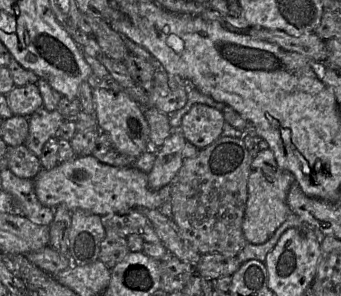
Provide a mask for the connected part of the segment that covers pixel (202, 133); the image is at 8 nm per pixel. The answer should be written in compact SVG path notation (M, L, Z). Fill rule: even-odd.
M195 104L182 117L181 129L186 141L202 150L222 137L223 113L206 104Z

